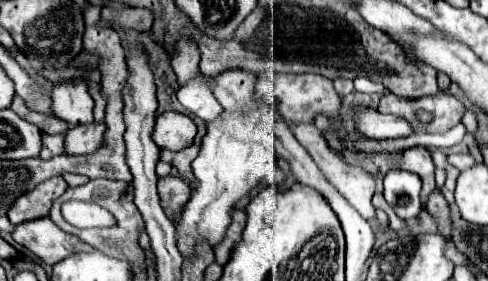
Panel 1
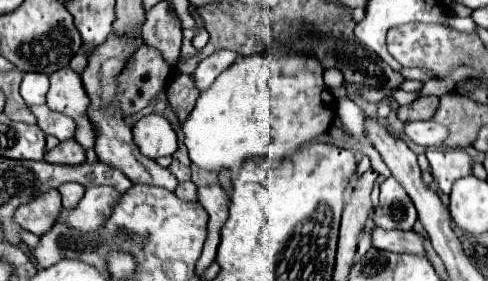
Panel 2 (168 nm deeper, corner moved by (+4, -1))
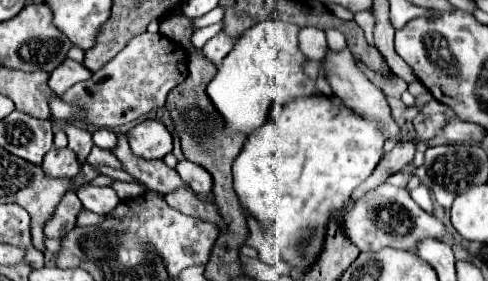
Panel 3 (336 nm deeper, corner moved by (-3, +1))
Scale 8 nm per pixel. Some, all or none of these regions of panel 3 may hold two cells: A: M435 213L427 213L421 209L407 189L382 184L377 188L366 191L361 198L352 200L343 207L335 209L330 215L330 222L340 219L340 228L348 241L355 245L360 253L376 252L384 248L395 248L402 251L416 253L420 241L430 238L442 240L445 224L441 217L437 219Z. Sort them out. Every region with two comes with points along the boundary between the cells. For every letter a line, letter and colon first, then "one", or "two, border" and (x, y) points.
A: one

